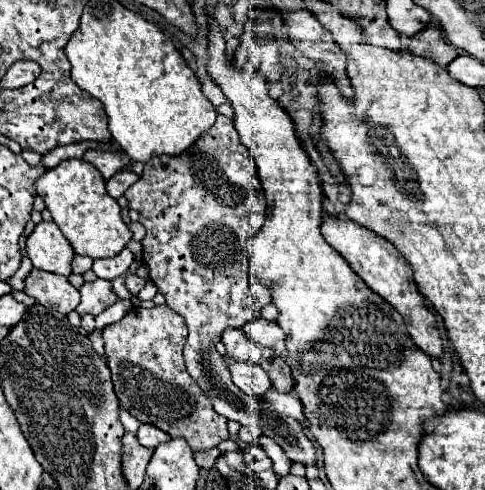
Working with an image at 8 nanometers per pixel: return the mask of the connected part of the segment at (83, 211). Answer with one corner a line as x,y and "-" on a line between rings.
64,159
36,181
36,191
42,195
46,207
52,213
52,219
58,223
64,237
78,255
88,255
92,259
114,257
132,239
128,225
122,221
120,205
106,193
104,177
88,161

